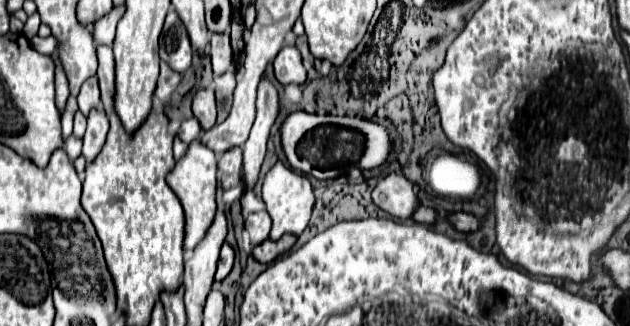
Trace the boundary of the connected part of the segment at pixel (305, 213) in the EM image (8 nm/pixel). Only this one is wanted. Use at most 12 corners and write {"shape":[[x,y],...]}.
{"shape":[[278,160],[264,178],[262,200],[272,240],[300,236],[314,190],[304,174]]}

